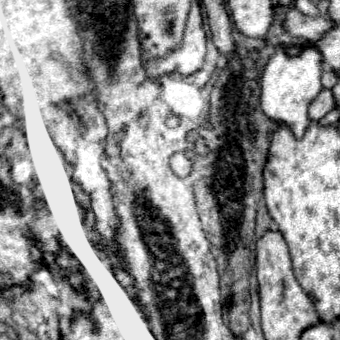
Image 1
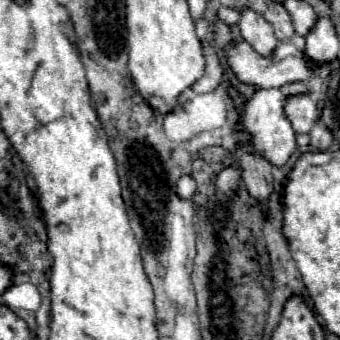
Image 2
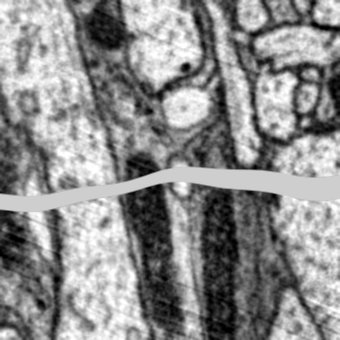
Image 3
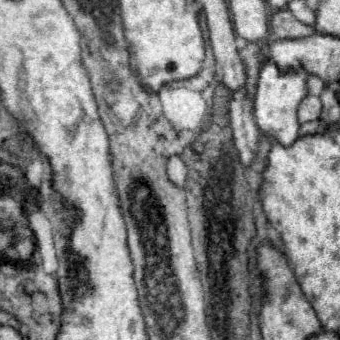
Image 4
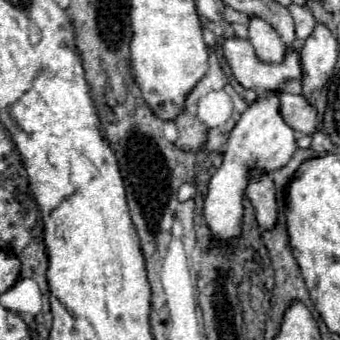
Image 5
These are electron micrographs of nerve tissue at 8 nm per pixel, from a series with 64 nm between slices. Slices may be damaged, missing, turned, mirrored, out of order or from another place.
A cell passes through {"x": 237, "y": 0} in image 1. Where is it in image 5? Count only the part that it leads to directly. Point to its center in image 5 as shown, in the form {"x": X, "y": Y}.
{"x": 267, "y": 43}

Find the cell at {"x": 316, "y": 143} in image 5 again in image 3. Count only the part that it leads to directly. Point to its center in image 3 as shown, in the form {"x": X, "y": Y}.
{"x": 327, "y": 109}

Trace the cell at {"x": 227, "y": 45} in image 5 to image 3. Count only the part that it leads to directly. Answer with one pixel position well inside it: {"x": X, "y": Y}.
{"x": 288, "y": 47}

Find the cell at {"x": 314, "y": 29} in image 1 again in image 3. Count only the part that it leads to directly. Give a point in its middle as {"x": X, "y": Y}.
{"x": 283, "y": 11}

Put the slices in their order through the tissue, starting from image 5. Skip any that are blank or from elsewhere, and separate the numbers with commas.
5, 2, 3, 4, 1

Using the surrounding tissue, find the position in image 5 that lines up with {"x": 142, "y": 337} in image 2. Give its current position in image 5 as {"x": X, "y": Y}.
{"x": 139, "y": 338}

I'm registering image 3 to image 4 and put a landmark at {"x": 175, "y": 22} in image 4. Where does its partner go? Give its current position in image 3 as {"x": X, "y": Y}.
{"x": 175, "y": 19}

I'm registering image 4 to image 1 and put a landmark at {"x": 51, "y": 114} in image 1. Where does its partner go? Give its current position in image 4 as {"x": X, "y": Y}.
{"x": 45, "y": 117}

